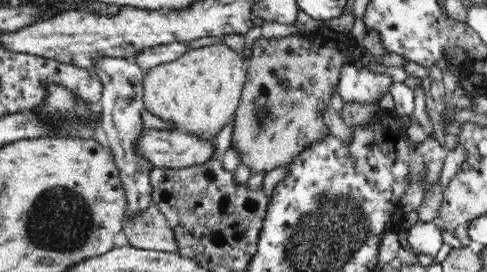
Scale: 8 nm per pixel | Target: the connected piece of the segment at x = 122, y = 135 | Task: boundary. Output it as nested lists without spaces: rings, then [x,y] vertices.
[[[99,57],[94,70],[102,82],[102,96],[97,105],[100,113],[101,128],[109,140],[109,149],[116,164],[121,186],[125,194],[128,216],[137,214],[151,200],[149,172],[153,165],[133,151],[133,142],[141,136],[141,111],[143,110],[143,85],[146,71],[142,70],[133,58]]]

